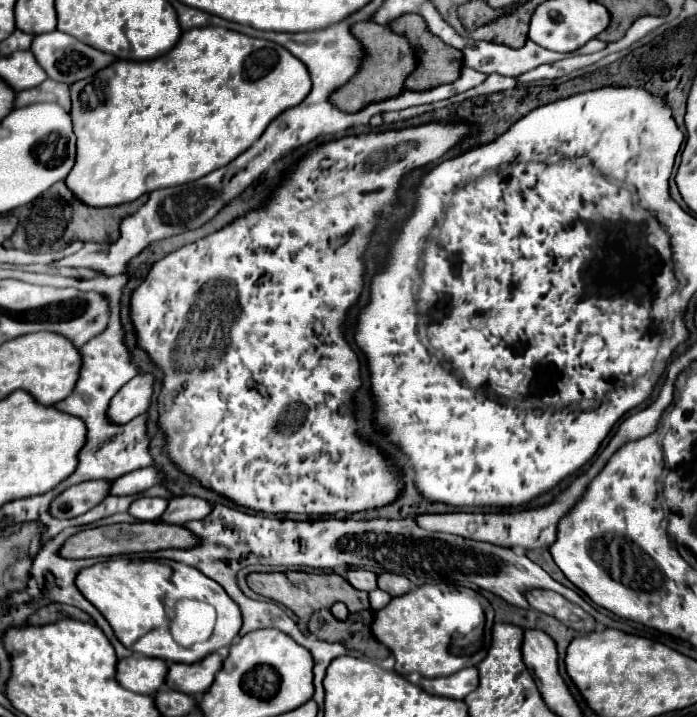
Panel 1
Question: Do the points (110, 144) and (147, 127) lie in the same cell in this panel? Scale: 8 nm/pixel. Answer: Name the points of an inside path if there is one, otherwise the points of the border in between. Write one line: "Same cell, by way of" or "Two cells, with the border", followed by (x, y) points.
Same cell, by way of (127, 129)

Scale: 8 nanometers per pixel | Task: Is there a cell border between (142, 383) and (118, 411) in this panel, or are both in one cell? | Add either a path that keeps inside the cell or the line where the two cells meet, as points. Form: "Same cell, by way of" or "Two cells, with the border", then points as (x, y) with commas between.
Same cell, by way of (137, 394)

